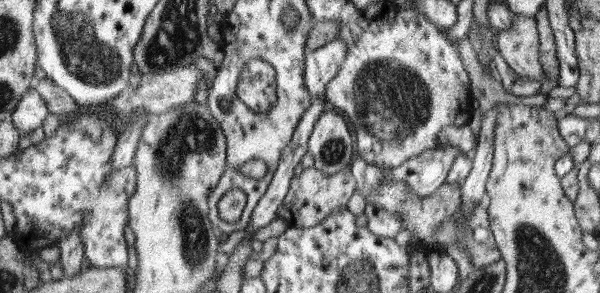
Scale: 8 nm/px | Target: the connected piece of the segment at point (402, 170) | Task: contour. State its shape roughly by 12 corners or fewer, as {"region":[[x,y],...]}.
{"region":[[453,144],[423,150],[388,170],[411,194],[427,198],[446,180]]}

